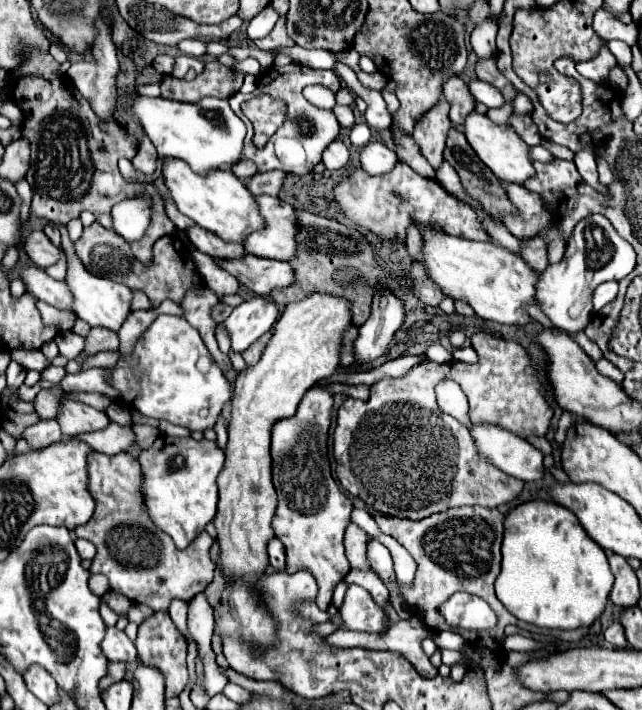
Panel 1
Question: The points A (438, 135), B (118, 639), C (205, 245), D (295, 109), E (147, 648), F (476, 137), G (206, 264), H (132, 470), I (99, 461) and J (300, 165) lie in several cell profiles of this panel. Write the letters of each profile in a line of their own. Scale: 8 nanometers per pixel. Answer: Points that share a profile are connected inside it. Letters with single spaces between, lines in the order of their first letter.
A
B
C
D J
E
F
G
H I

